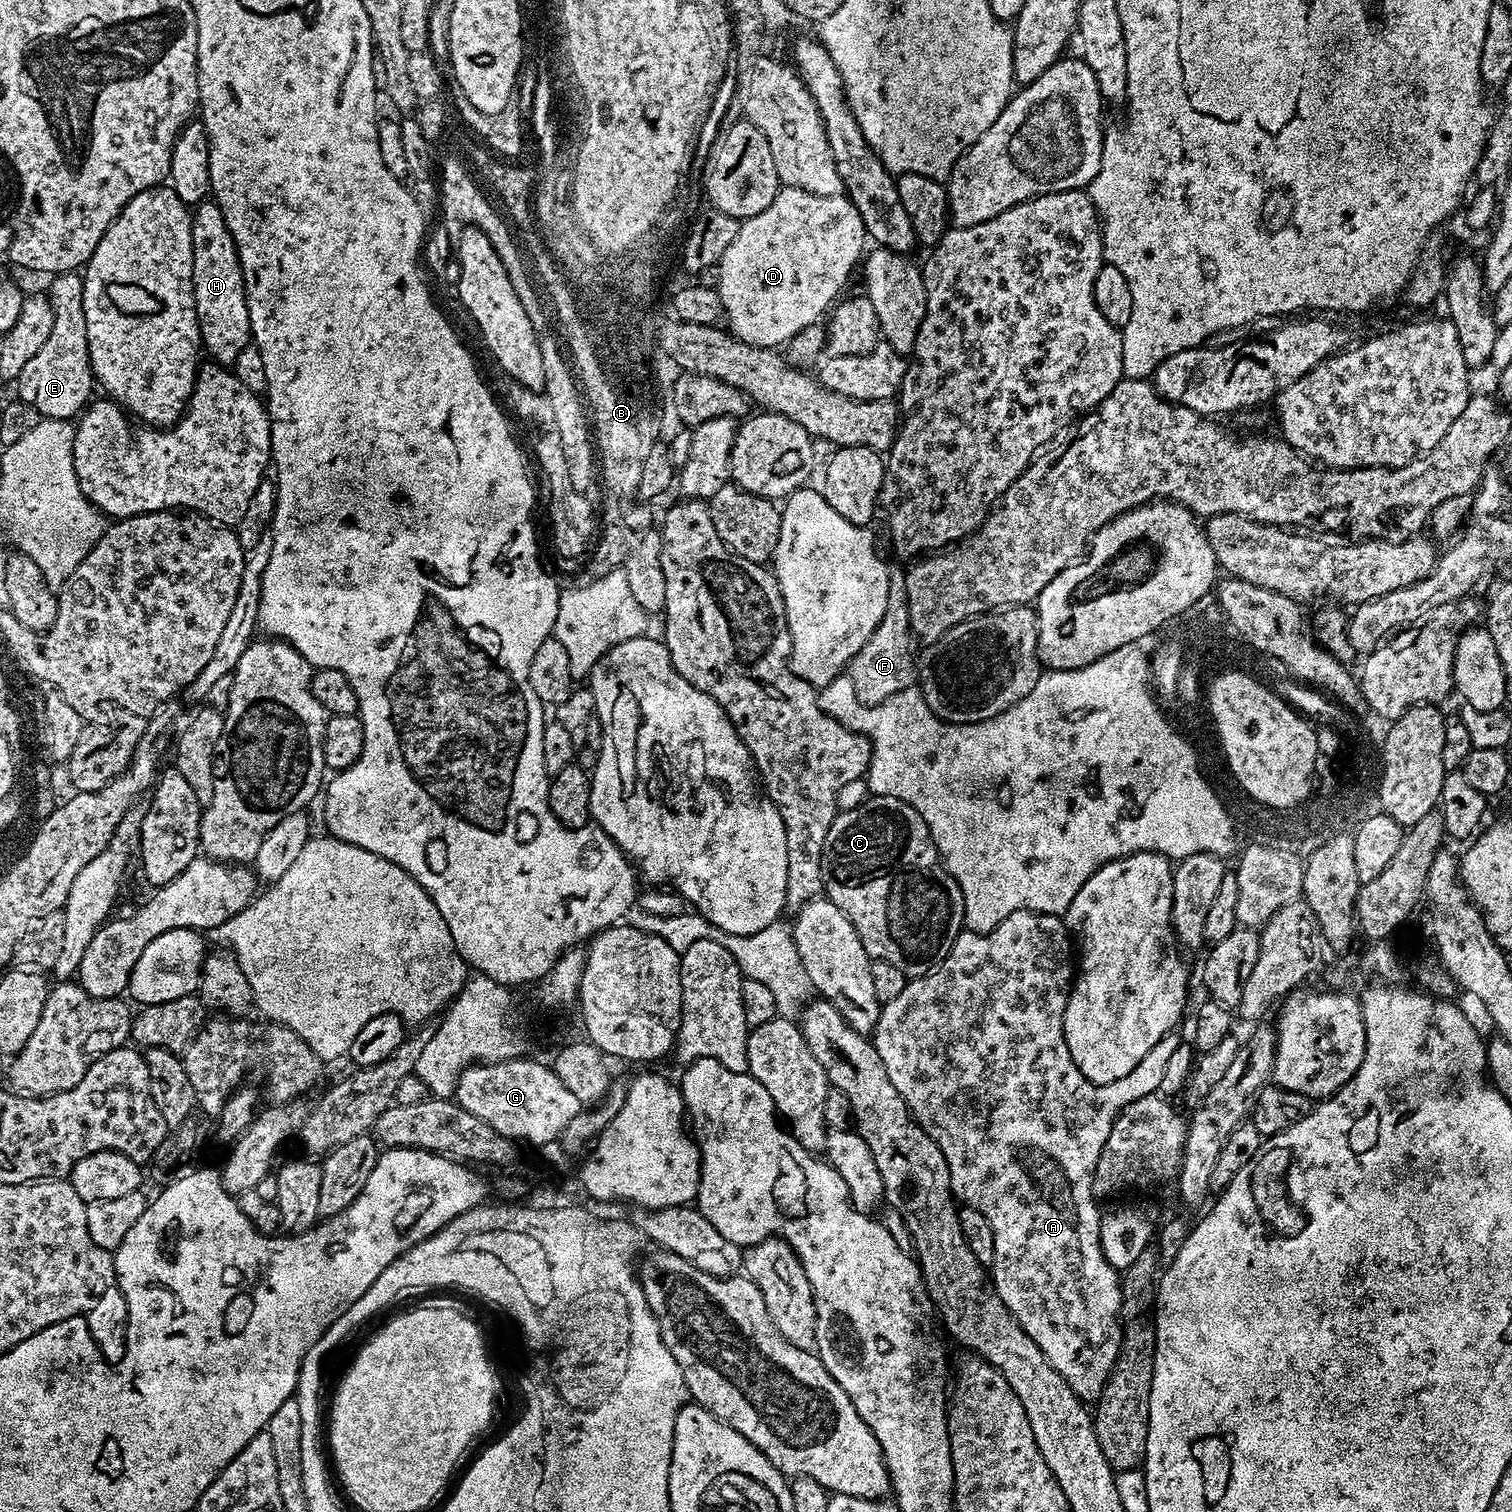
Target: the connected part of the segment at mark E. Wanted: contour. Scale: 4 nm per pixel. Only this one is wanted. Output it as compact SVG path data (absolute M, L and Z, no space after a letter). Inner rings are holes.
M83 283L56 286L50 291L54 326L50 329L50 338L42 345L42 350L34 354L32 364L26 362L18 381L18 399L28 403L40 412L41 417L49 420L67 420L79 417L86 405L93 399L94 377L90 354L84 356L86 338L86 310L84 309Z

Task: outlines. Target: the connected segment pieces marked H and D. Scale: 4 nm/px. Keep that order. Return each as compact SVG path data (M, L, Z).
M214 202L195 205L192 212L192 245L194 246L194 302L198 322L204 320L204 331L200 333L200 343L203 351L208 352L213 361L225 366L235 365L238 354L246 350L252 340L250 314L246 306L246 290L244 275L238 258L238 250L230 230L226 227L226 218L222 218L222 210Z
M782 186L778 194L775 195L774 202L766 210L741 223L736 238L726 248L726 252L723 253L717 265L718 282L716 282L716 289L720 296L724 320L728 322L726 324L727 331L742 343L756 347L778 348L782 343L784 345L789 343L793 336L803 332L805 328L813 327L819 321L817 319L824 312L826 314L827 310L833 305L833 302L840 296L838 294L842 286L847 282L856 262L858 264L863 257L865 251L864 240L867 241L867 238L868 235L861 215L857 208L853 206L852 201L845 195L822 197L798 188Z

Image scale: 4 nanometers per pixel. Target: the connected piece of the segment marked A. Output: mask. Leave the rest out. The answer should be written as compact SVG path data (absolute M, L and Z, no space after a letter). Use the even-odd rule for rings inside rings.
M1020 908L1009 917L1003 918L1002 922L989 932L961 931L950 954L946 954L946 958L937 968L927 972L925 976L909 979L902 994L898 994L894 1002L881 1007L874 1043L878 1050L878 1058L882 1058L882 1066L886 1066L890 1082L894 1082L894 1090L898 1090L898 1094L902 1094L902 1098L908 1104L912 1119L942 1150L946 1166L950 1170L953 1197L961 1201L964 1199L963 1203L967 1207L981 1212L986 1222L990 1222L990 1230L994 1230L994 1258L990 1265L990 1275L996 1286L996 1293L1014 1314L1022 1330L1026 1330L1026 1334L1034 1338L1038 1350L1042 1350L1042 1354L1048 1360L1048 1365L1068 1383L1070 1390L1074 1390L1079 1400L1092 1402L1102 1395L1103 1388L1115 1368L1120 1343L1123 1340L1120 1317L1120 1304L1123 1302L1120 1293L1122 1276L1117 1269L1110 1266L1110 1262L1106 1262L1102 1254L1101 1209L1096 1208L1097 1201L1092 1192L1092 1176L1095 1174L1095 1167L1098 1166L1099 1154L1102 1153L1102 1148L1110 1136L1112 1124L1119 1118L1120 1112L1136 1099L1146 1098L1159 1089L1162 1073L1166 1071L1166 1061L1170 1058L1170 1054L1174 1054L1174 1050L1182 1040L1181 1037L1176 1037L1176 1034L1166 1035L1124 1078L1104 1085L1090 1082L1084 1077L1082 1070L1074 1066L1074 1058L1070 1058L1070 1046L1066 1046L1064 1037L1064 1015L1073 983L1074 940L1068 931L1067 923L1060 916L1030 912Z

